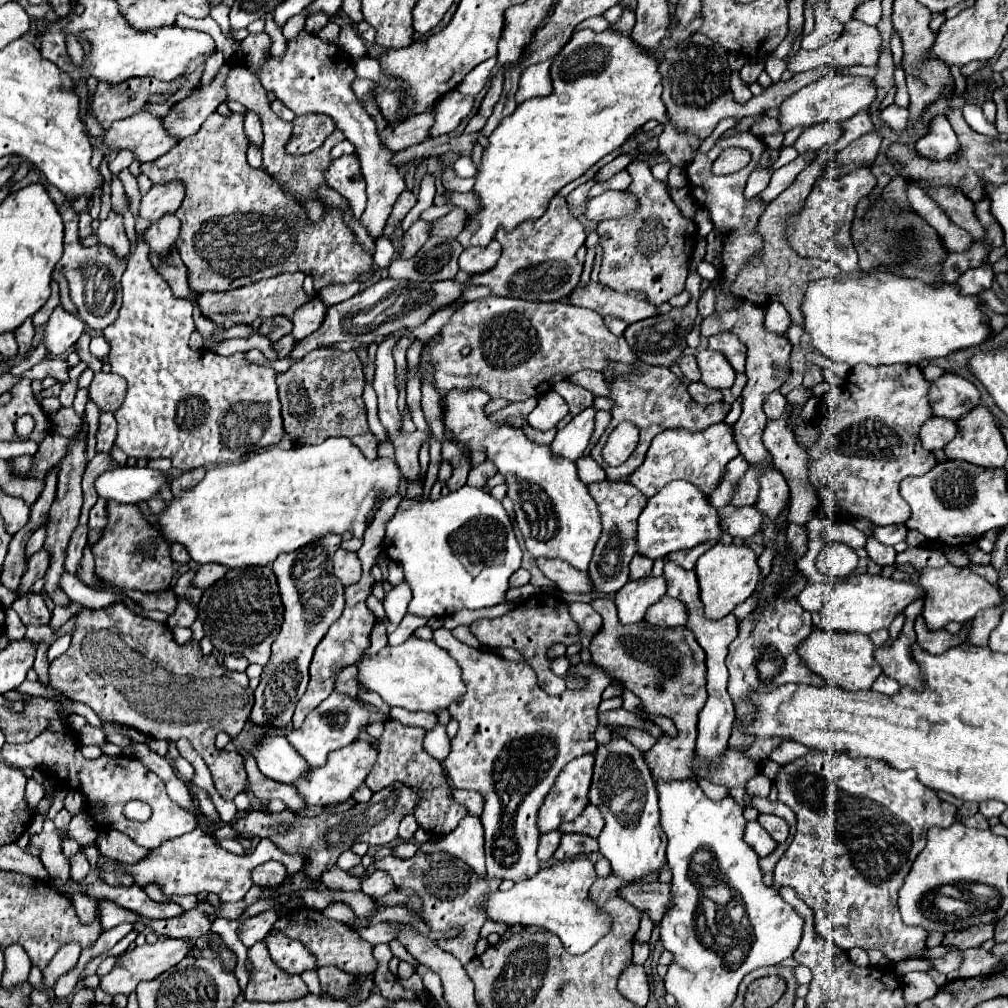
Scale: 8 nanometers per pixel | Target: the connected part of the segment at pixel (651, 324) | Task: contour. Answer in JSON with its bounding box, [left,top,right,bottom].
[624,269,700,367]

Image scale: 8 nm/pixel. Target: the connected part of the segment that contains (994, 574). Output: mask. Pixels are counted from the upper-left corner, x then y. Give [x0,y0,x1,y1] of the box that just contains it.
[969,565,998,587]

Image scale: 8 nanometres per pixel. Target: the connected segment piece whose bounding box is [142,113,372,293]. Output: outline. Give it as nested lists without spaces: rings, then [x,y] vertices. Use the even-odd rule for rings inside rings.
[[[214,113],[208,119],[210,127],[202,127],[198,135],[188,137],[174,145],[162,157],[142,163],[142,173],[150,177],[152,183],[166,185],[170,181],[182,181],[186,185],[186,197],[180,209],[174,213],[180,219],[180,237],[176,239],[176,247],[180,257],[188,269],[188,285],[194,293],[206,291],[232,291],[236,287],[244,287],[256,283],[260,279],[268,279],[280,273],[302,271],[314,279],[314,287],[322,289],[328,283],[352,283],[360,273],[372,269],[370,257],[344,257],[344,225],[332,229],[316,229],[308,217],[304,217],[304,207],[282,189],[270,173],[256,171],[246,161],[248,139],[242,129],[244,117],[240,113],[232,113],[232,117],[222,117]],[[214,217],[266,217],[266,219],[214,219]]]

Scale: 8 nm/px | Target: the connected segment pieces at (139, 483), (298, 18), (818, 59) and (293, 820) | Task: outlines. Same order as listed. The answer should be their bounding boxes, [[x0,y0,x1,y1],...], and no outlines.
[[94,467,166,503],[282,6,308,41],[788,19,882,73],[234,785,418,879]]

